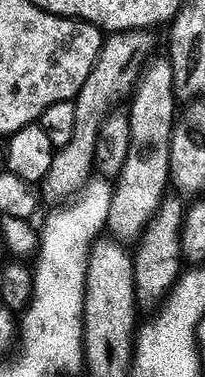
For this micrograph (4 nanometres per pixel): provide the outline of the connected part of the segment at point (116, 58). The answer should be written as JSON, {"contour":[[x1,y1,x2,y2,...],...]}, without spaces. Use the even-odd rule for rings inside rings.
{"contour":[[136,29,128,33,112,33,104,40,97,63,89,79,85,79,85,87,81,87,79,96,74,100,77,125,73,131,73,139,69,139,67,146,56,152,53,167,49,167,49,175,41,182,43,201,45,199,67,203,87,188,96,168,95,148,99,129,104,121,120,108,118,105,123,100,124,104,134,94,145,66,156,52,154,39,147,35,149,35,147,29]]}

